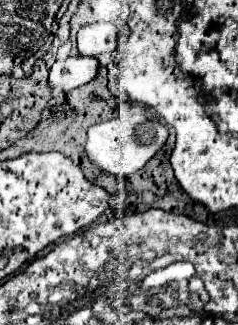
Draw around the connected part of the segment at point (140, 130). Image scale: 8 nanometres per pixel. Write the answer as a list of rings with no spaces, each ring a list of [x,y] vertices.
[[[144,110],[138,114],[128,114],[126,118],[112,118],[94,124],[88,130],[88,142],[86,142],[86,152],[90,160],[98,164],[104,172],[114,176],[128,176],[138,172],[150,158],[156,156],[156,152],[168,140],[166,126],[160,124],[150,112],[154,110]]]

